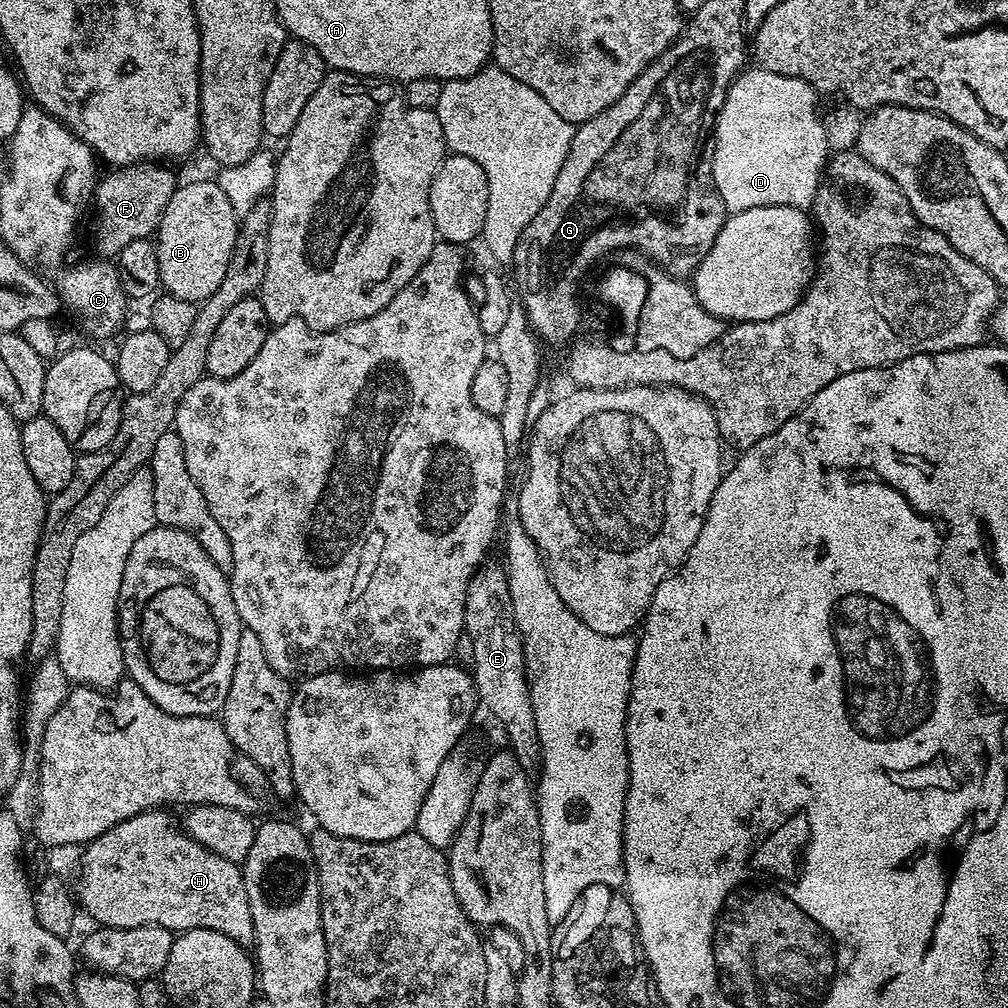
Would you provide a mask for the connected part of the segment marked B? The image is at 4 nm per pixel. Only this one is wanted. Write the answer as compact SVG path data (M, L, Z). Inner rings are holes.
M215 179L181 183L170 202L166 202L160 226L154 233L163 291L169 296L193 302L210 298L210 294L222 286L239 229L238 215Z

